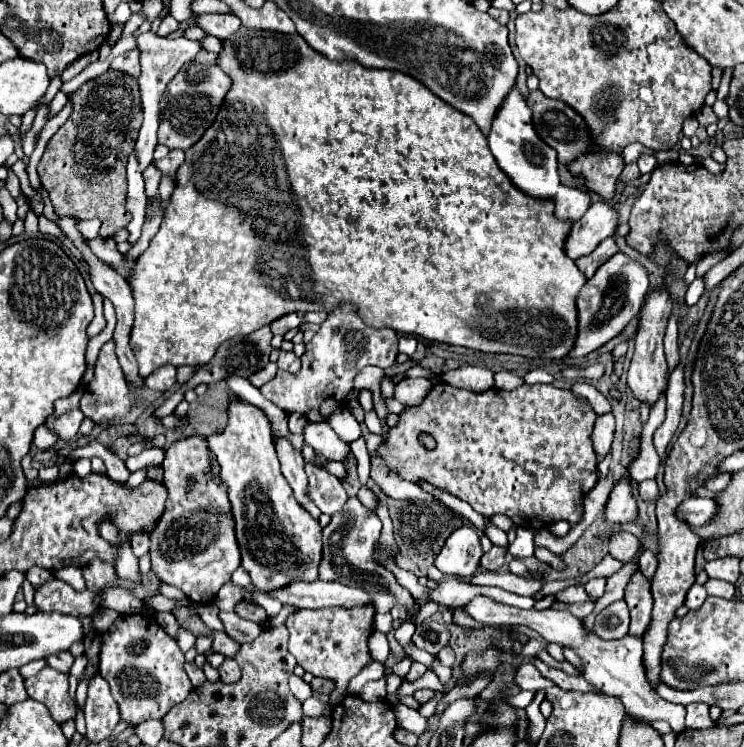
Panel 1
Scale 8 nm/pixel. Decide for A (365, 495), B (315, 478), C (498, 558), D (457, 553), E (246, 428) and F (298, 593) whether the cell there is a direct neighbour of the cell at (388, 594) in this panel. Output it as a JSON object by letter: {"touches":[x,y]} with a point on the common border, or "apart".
{"A":{"touches":[364,505]},"B":{"touches":[341,509]},"C":"apart","D":"apart","E":{"touches":[321,553]},"F":{"touches":[350,585]}}

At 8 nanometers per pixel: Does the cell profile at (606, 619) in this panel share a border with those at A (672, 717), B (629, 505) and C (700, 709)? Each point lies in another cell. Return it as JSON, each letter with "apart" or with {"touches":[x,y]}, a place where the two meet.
{"A":{"touches":[607,639]},"B":"apart","C":"apart"}

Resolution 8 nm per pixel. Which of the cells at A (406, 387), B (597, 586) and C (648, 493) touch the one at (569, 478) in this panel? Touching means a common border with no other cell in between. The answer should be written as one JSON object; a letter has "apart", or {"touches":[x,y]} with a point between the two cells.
{"A":{"touches":[422,400]},"B":"apart","C":"apart"}

